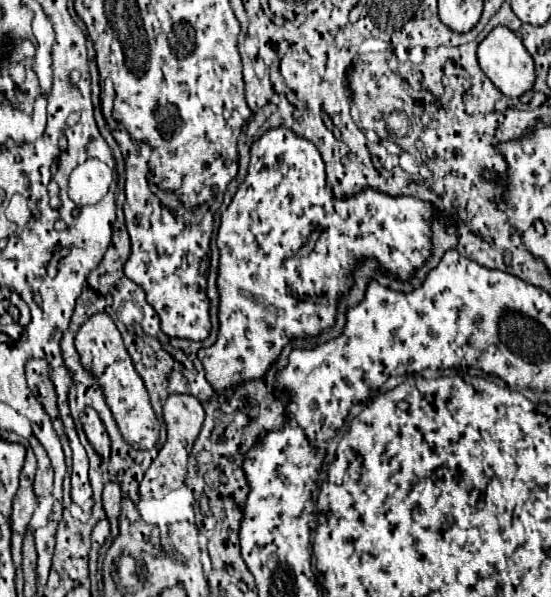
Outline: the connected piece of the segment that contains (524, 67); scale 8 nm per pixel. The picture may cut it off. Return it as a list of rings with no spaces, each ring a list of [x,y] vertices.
[[[495,26],[487,38],[477,48],[477,60],[485,76],[505,94],[511,98],[519,98],[527,90],[531,90],[535,82],[535,66],[531,54],[525,50],[523,42],[505,26]]]

